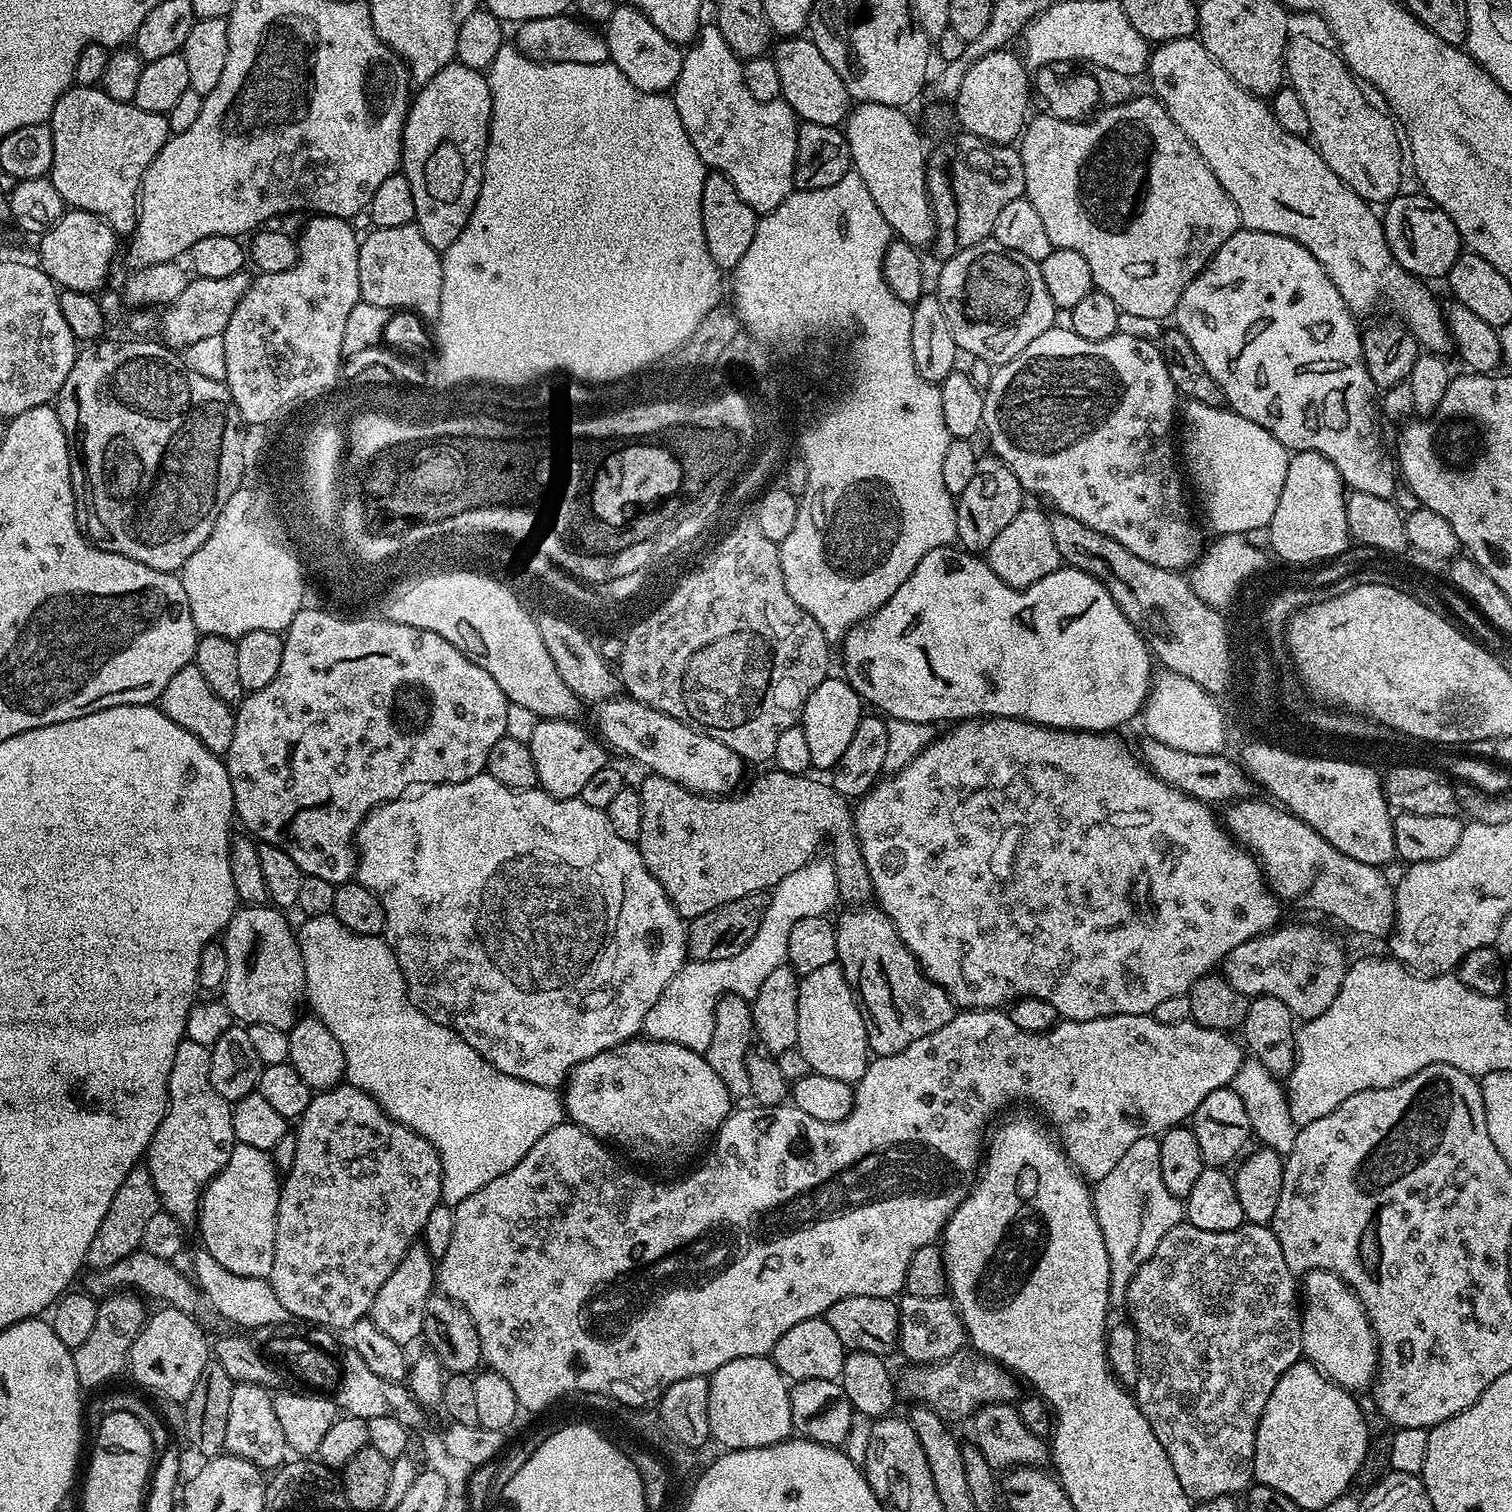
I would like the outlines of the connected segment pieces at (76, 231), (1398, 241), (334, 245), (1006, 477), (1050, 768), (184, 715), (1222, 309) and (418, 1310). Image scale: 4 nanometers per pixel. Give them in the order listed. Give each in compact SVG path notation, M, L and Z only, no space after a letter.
M81 208L65 211L64 216L40 240L38 266L51 278L52 283L70 292L96 294L105 287L112 259L116 256L117 233L93 212Z
M1397 196L1389 200L1382 212L1384 241L1392 256L1404 269L1425 282L1433 282L1447 277L1450 266L1459 258L1462 251L1462 234L1456 229L1455 222L1445 214L1430 197Z
M342 216L311 217L313 220L298 236L296 264L281 272L260 272L249 283L246 294L234 306L234 314L223 330L226 350L226 378L228 393L238 410L241 421L251 426L255 421L273 416L279 409L292 403L292 397L312 396L313 392L330 384L338 384L342 350L342 333L346 317L356 304L361 303L358 286L358 254L360 240L349 221Z
M995 454L981 455L974 466L974 478L966 490L956 500L956 539L961 549L973 554L987 553L990 542L1002 534L1005 526L1020 513L1025 503L1025 489L1020 487L1020 480Z
M990 716L965 720L951 725L948 733L937 735L932 743L927 744L912 761L902 770L891 773L887 778L881 779L859 801L860 805L854 808L854 836L860 839L859 859L864 862L864 871L870 881L870 887L874 893L875 903L881 912L885 912L892 919L892 925L898 930L902 942L914 954L916 961L920 963L920 971L928 979L934 981L956 1004L960 1010L979 1010L981 1008L1003 1009L1011 1005L1012 1001L1020 1000L1023 996L1042 998L1042 1002L1050 1002L1054 1006L1057 1017L1065 1020L1097 1020L1107 1016L1147 1016L1155 1013L1159 1004L1172 1000L1175 996L1183 997L1198 978L1209 975L1213 970L1219 969L1230 950L1234 946L1242 946L1242 942L1252 940L1256 936L1263 936L1271 932L1281 923L1281 901L1275 892L1266 883L1266 877L1260 867L1260 861L1249 854L1233 837L1227 827L1211 812L1209 805L1202 800L1196 800L1190 794L1162 782L1157 776L1153 776L1143 759L1135 751L1132 752L1112 732L1074 732L1058 728L1045 728L1042 724L1033 724L1031 720L1015 720L1005 716Z
M195 663L186 665L170 682L166 685L166 690L162 690L158 701L160 711L170 718L170 722L178 722L182 730L190 730L216 756L227 757L230 750L230 742L234 742L234 722L236 714L233 705L222 702L214 690L210 690L210 685L206 678L202 678L202 670L196 668Z
M1249 228L1235 232L1230 238L1226 238L1226 242L1222 242L1219 250L1212 255L1212 261L1192 279L1190 286L1186 286L1186 290L1182 290L1182 298L1174 313L1175 327L1179 328L1182 334L1186 334L1186 342L1194 346L1194 354L1202 362L1202 366L1206 366L1206 374L1210 374L1210 378L1218 382L1227 407L1237 412L1242 418L1250 418L1250 422L1258 422L1262 430L1270 430L1270 434L1274 434L1274 438L1278 438L1278 442L1282 442L1282 446L1293 453L1322 454L1327 460L1334 462L1340 475L1345 481L1350 482L1353 489L1366 491L1378 498L1392 500L1398 491L1398 486L1395 486L1396 480L1398 482L1398 468L1393 457L1389 453L1388 456L1384 453L1384 448L1380 445L1380 436L1376 433L1378 389L1376 383L1370 378L1368 363L1364 361L1362 328L1356 323L1358 323L1357 317L1346 306L1342 294L1338 294L1338 286L1330 282L1326 270L1320 265L1318 258L1314 258L1314 254L1306 250L1306 246L1285 236L1269 232L1255 232Z
M420 1242L413 1244L394 1270L394 1274L390 1274L390 1278L386 1278L386 1282L382 1284L382 1290L378 1290L378 1295L374 1298L370 1313L374 1326L378 1326L378 1330L382 1330L382 1334L387 1334L388 1337L394 1338L394 1342L405 1346L411 1345L411 1340L419 1341L423 1337L426 1302L434 1294L434 1256L432 1260L431 1254L423 1248L422 1244Z

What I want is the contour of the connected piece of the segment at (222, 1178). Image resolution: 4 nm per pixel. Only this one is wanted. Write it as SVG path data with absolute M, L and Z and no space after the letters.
M237 1144L230 1162L204 1189L198 1217L199 1243L226 1270L246 1278L271 1277L281 1183L281 1173L265 1149Z

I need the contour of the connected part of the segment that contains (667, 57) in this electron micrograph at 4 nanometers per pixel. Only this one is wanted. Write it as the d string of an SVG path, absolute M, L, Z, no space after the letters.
M627 2L617 3L614 14L610 14L610 22L603 25L602 35L608 47L609 61L622 70L638 90L668 94L675 89L682 74L684 52L670 42L670 38L666 38L666 34L662 34L662 30L658 30L640 9L631 8Z

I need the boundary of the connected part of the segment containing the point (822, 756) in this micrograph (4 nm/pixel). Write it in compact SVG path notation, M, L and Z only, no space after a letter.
M843 678L823 680L814 690L814 694L806 698L804 713L801 714L798 724L806 734L813 769L830 770L835 766L838 758L842 758L842 753L848 749L850 742L854 739L854 729L865 712L866 708L860 695Z

